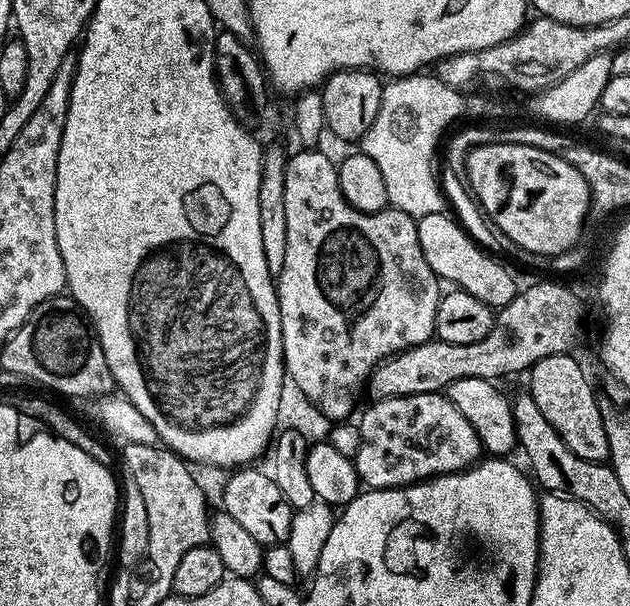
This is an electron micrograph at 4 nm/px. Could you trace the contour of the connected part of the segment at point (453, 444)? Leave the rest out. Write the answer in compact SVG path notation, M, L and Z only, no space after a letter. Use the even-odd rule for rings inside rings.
M444 394L400 395L368 405L359 418L361 444L355 457L357 478L366 488L412 487L438 475L456 475L482 458L477 430Z

